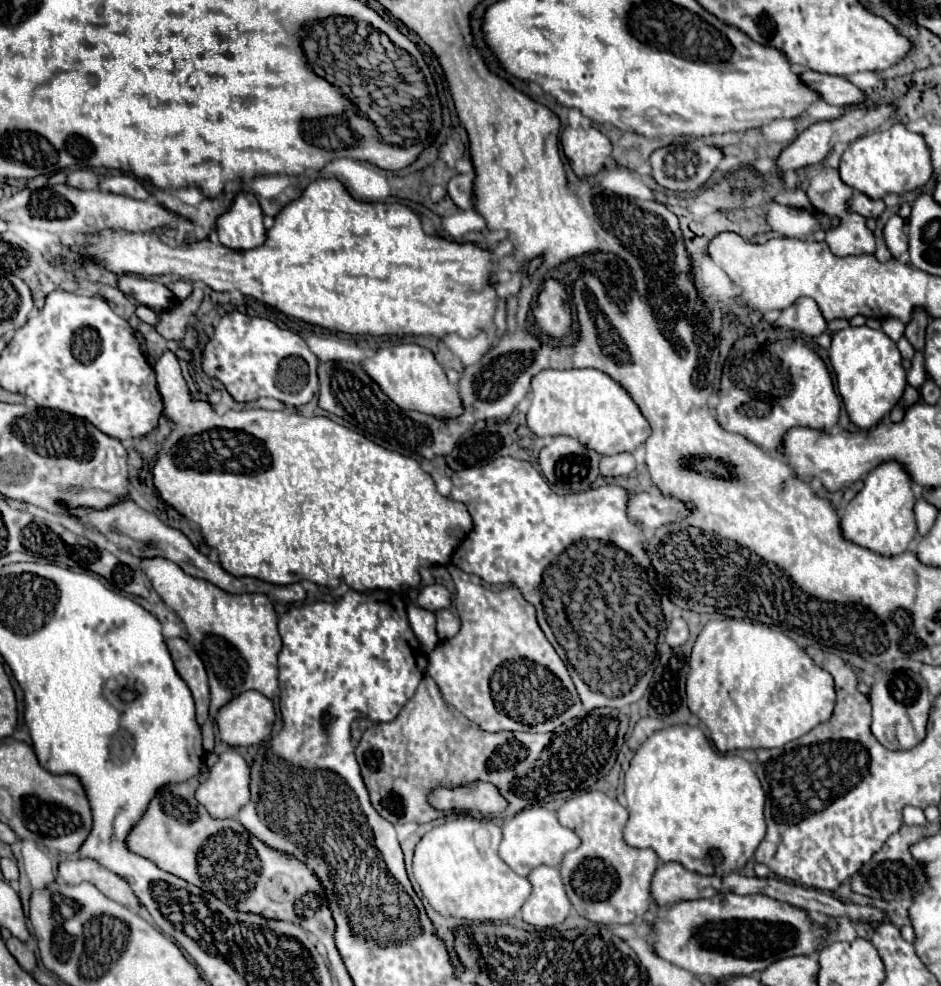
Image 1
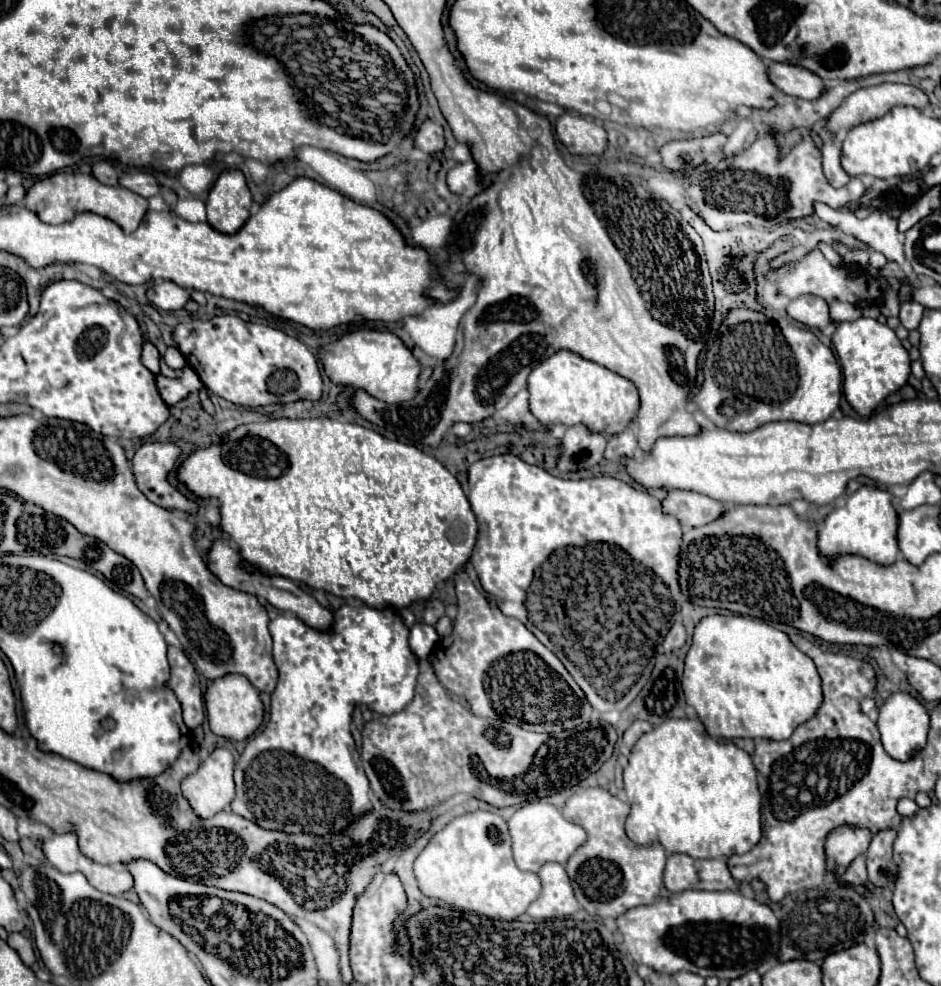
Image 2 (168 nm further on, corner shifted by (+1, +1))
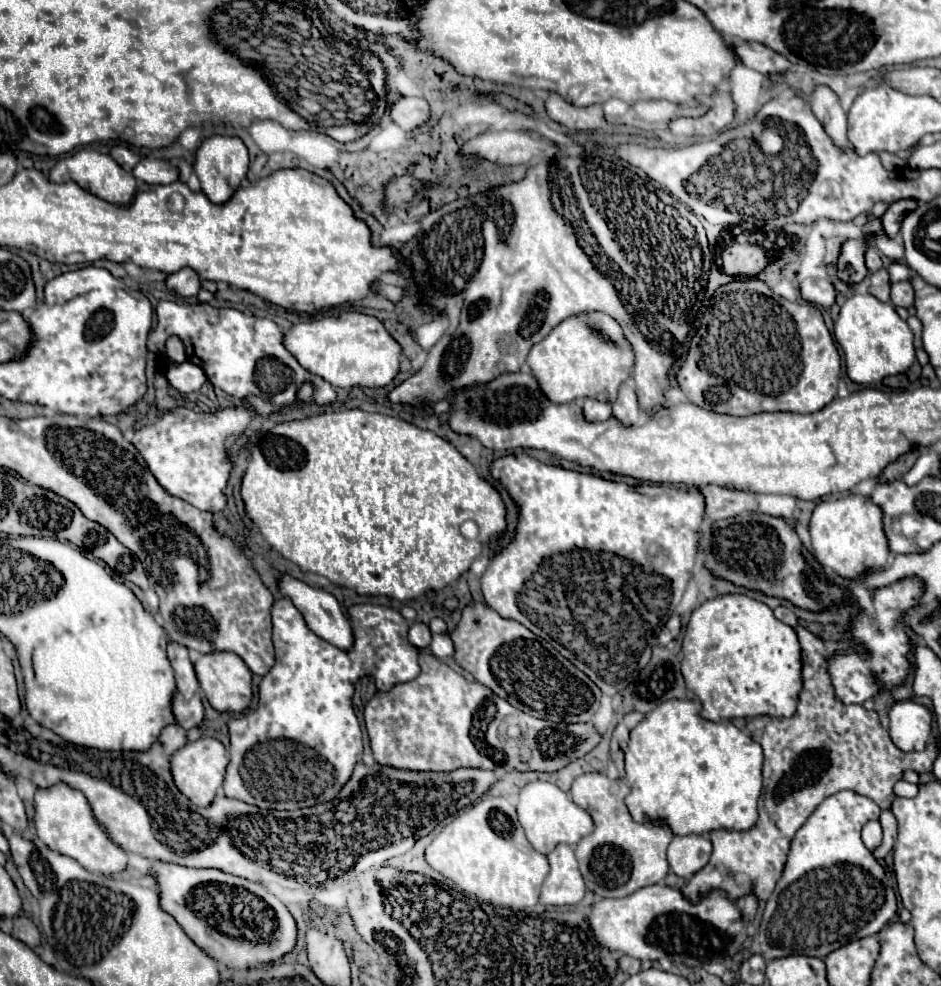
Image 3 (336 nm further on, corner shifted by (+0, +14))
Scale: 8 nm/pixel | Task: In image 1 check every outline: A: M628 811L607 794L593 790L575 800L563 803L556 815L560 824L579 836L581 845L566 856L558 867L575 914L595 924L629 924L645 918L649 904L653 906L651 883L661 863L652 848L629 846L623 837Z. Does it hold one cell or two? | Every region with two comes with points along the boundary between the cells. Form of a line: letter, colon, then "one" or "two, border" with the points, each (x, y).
A: one

